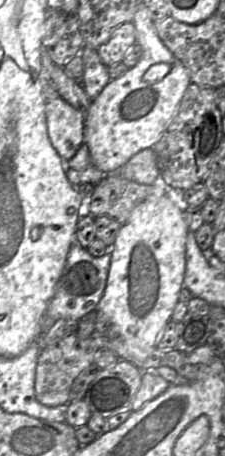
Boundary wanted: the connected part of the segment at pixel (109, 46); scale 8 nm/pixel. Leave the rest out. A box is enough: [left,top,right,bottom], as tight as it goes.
[97,22,136,66]

